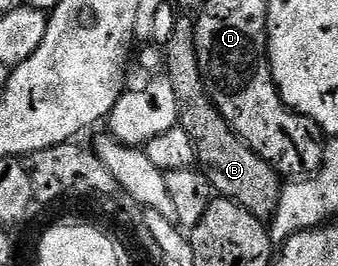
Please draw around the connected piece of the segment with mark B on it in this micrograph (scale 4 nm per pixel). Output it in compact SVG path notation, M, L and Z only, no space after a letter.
M178 17L176 32L172 32L172 37L164 47L164 74L170 79L176 92L178 125L182 126L184 132L188 132L189 138L192 139L198 157L197 165L201 174L210 181L215 195L235 202L240 208L252 212L252 216L269 220L273 218L278 207L283 179L277 170L272 169L256 152L252 152L252 148L248 148L246 141L224 120L218 105L207 94L196 52L195 25L193 17Z

